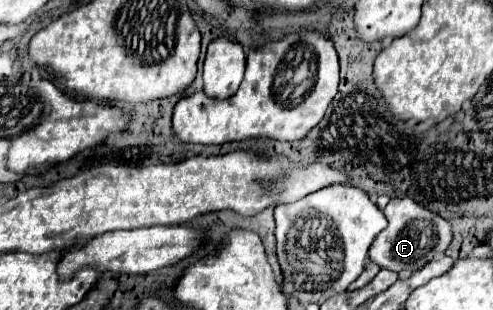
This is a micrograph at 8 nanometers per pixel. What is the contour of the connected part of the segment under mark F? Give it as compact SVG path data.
M404 197L404 199L390 199L390 203L384 209L384 215L388 219L388 227L374 239L368 251L368 259L376 263L382 269L390 271L416 271L424 267L424 263L436 259L438 255L444 255L446 247L452 241L452 229L446 219L440 215L432 215L428 209L420 207L416 201Z

